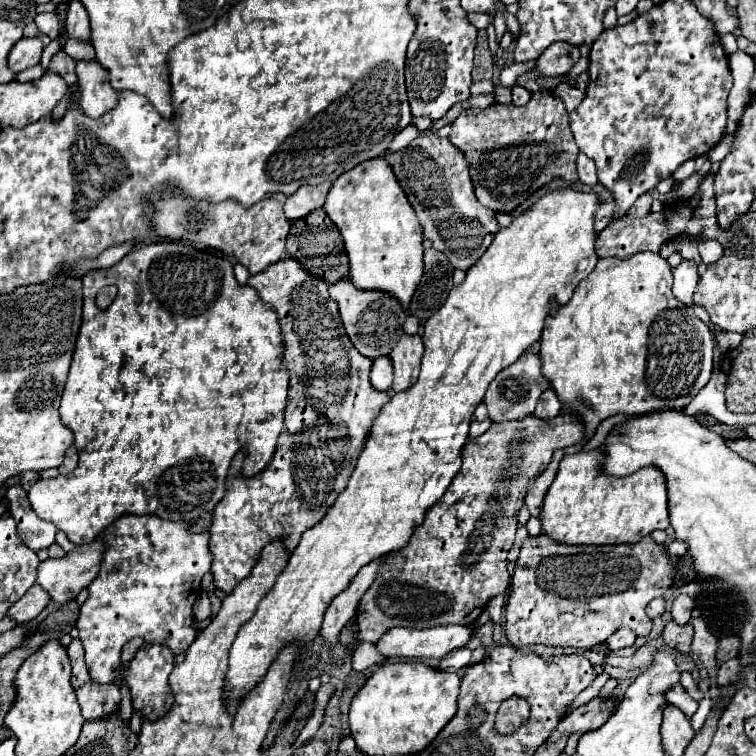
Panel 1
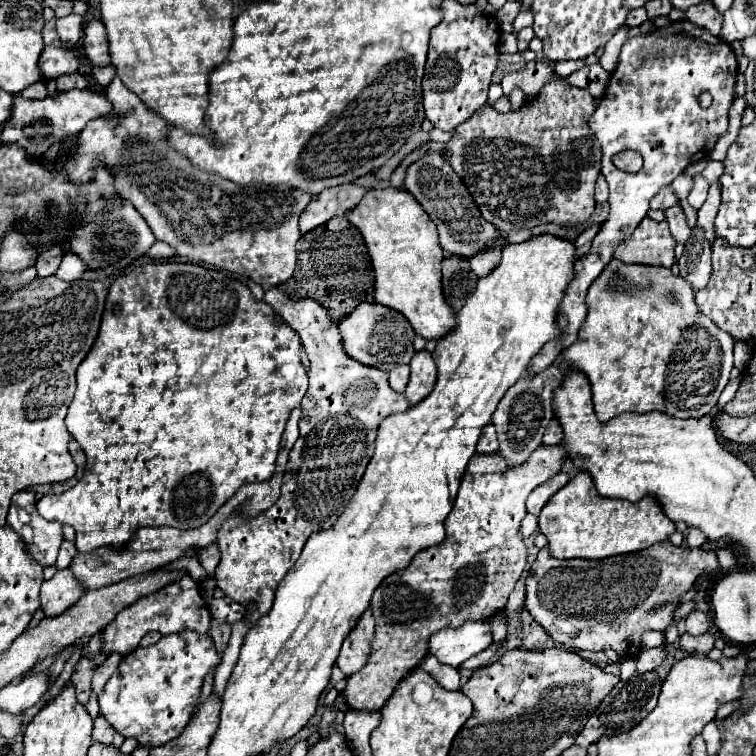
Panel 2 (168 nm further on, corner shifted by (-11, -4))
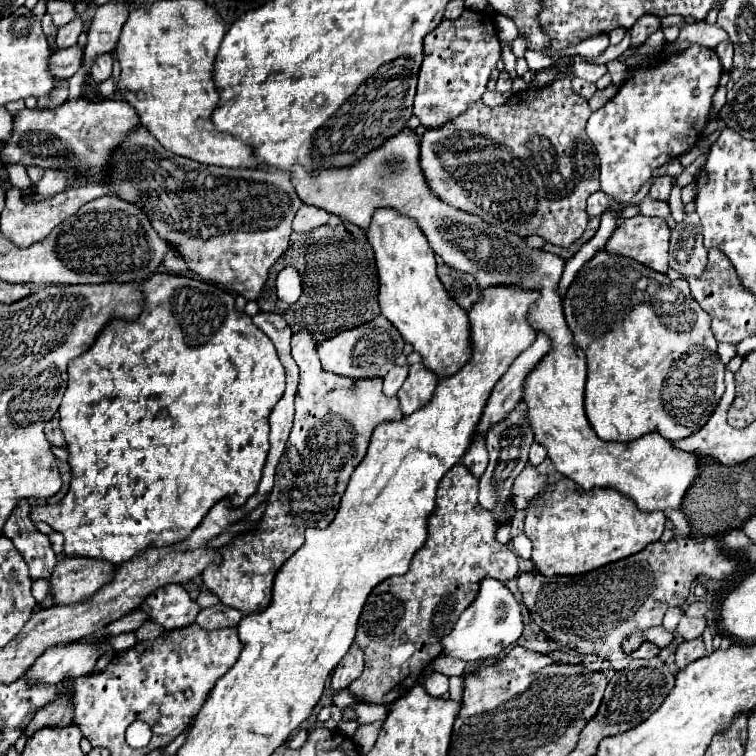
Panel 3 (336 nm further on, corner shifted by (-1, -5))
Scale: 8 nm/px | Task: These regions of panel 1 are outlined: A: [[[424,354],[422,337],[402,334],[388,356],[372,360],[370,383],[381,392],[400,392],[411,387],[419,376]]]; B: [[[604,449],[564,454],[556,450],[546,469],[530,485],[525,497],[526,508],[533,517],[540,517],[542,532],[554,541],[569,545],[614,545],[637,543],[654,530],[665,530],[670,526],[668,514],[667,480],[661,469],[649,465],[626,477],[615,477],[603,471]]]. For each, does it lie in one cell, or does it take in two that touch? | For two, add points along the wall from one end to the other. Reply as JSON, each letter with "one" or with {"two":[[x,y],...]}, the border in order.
{"A":{"two":[[388,355],[393,365],[393,377],[390,386],[392,391]]},"B":{"two":[[564,454],[560,458],[555,476],[542,500],[540,516]]}}

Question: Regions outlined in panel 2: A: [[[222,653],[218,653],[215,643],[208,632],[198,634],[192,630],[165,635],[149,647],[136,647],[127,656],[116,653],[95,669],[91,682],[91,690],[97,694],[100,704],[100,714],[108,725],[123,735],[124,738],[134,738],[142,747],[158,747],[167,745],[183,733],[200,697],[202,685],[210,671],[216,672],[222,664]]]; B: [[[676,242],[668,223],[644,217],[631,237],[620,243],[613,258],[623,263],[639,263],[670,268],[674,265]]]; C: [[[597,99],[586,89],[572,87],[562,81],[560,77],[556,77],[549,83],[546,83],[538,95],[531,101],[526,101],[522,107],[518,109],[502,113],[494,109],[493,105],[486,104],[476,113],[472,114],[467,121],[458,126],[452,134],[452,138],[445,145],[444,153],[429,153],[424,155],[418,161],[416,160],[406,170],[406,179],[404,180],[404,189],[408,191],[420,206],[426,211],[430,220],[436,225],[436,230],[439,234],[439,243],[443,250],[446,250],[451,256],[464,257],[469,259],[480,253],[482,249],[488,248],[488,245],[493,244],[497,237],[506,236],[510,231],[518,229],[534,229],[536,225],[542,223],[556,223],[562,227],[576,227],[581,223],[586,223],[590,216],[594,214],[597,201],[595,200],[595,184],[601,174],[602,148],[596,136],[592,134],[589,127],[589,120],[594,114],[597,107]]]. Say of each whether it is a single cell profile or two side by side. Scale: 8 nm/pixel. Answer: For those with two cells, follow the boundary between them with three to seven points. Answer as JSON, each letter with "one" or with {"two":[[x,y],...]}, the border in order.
{"A":{"two":[[122,656],[114,672],[107,679],[98,694]]},"B":"one","C":{"two":[[443,153],[453,171],[463,182],[470,198],[481,215],[501,235]]}}

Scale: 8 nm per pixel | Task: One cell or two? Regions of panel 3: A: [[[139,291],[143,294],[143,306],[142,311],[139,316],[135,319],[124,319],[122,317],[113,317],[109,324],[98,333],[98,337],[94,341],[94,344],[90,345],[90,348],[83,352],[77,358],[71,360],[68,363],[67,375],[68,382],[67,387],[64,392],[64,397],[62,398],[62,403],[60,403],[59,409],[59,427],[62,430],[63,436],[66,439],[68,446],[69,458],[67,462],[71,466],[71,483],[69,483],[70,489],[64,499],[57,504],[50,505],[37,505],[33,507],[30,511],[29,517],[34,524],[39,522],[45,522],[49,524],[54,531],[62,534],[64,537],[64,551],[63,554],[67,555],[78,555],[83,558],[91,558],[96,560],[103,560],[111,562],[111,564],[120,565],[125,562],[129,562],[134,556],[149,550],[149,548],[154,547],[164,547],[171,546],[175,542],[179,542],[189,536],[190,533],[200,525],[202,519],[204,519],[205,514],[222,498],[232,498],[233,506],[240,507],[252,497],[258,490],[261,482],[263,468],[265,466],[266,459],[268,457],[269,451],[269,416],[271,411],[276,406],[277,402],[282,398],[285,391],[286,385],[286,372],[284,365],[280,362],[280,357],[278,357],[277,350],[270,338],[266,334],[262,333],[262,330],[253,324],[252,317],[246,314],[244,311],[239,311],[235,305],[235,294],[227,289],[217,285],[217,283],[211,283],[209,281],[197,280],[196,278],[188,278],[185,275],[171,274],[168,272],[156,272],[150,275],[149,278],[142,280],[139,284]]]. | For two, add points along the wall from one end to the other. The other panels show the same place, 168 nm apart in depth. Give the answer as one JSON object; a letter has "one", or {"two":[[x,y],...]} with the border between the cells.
{"A":"one"}

